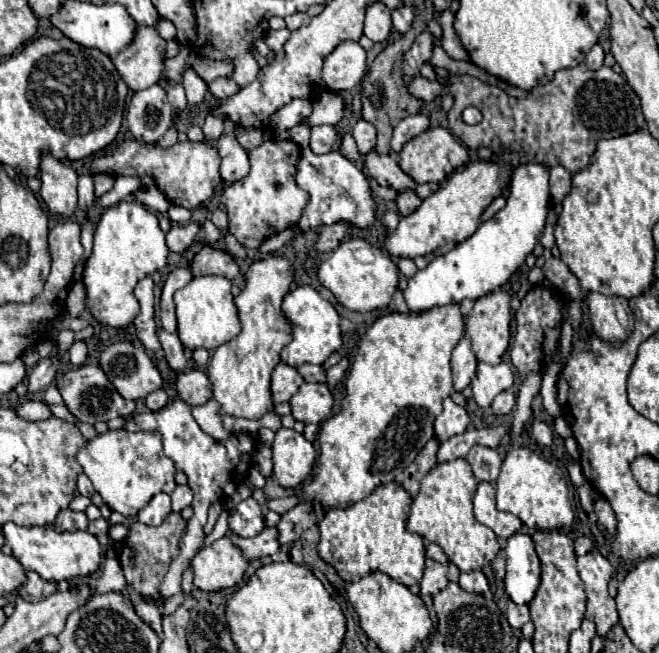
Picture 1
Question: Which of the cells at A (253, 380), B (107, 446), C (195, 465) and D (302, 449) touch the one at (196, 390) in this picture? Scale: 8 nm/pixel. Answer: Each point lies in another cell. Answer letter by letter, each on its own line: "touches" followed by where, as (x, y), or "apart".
A: touches (210, 381)
B: apart
C: touches (182, 400)
D: apart

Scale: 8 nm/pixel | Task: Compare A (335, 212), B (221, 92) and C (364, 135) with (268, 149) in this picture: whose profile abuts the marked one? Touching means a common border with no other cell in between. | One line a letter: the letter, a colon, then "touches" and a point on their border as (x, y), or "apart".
A: touches (301, 187)
B: apart
C: apart

